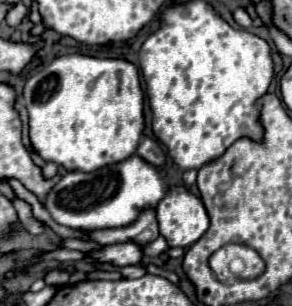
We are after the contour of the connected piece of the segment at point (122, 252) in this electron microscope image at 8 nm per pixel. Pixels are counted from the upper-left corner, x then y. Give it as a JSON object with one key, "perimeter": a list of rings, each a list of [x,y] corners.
{"perimeter":[[[124,242],[124,244],[114,244],[114,246],[102,246],[98,252],[92,252],[92,256],[98,258],[100,262],[122,268],[122,266],[140,264],[144,258],[144,250],[136,242]]]}

